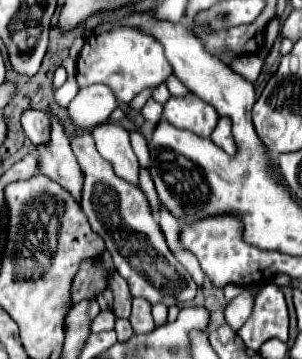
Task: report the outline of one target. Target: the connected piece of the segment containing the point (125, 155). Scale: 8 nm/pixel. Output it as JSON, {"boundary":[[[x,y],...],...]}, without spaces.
{"boundary":[[[107,122],[93,128],[93,138],[99,154],[111,162],[113,172],[129,184],[139,186],[139,162],[129,142],[129,132],[119,124]]]}

